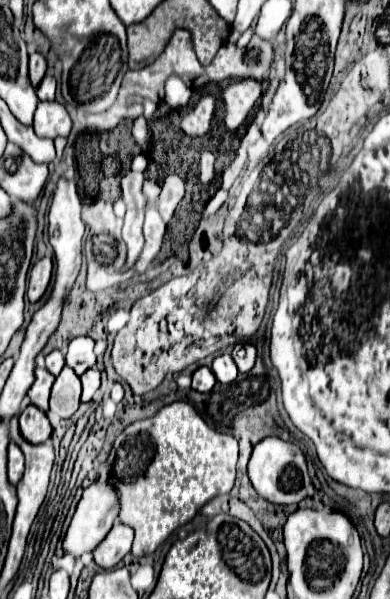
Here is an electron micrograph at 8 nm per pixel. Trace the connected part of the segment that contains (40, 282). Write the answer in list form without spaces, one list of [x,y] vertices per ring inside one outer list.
[[[44,256],[42,260],[38,260],[32,266],[30,276],[28,276],[28,290],[26,290],[26,294],[28,294],[28,300],[32,304],[38,302],[44,296],[44,292],[46,292],[46,288],[50,284],[50,278],[52,278],[52,258]]]

